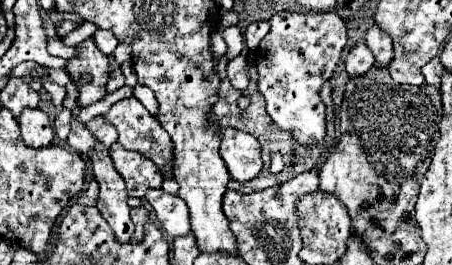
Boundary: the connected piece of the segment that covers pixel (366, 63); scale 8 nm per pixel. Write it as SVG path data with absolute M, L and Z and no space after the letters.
M361 42L361 44L357 44L357 46L349 52L345 66L347 66L349 76L355 78L355 76L367 74L367 72L373 68L373 62L375 62L375 58L373 58L371 50L367 48L365 42Z

